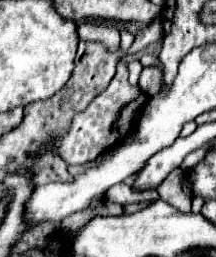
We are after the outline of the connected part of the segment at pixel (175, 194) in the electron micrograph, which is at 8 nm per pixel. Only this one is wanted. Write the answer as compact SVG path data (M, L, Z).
M174 169L174 171L156 187L156 191L158 191L158 195L160 195L162 201L166 201L166 203L170 203L172 207L176 207L178 211L186 213L186 211L190 211L190 197L184 195L184 191L180 189L180 179L182 179L182 175L184 175L182 169Z

